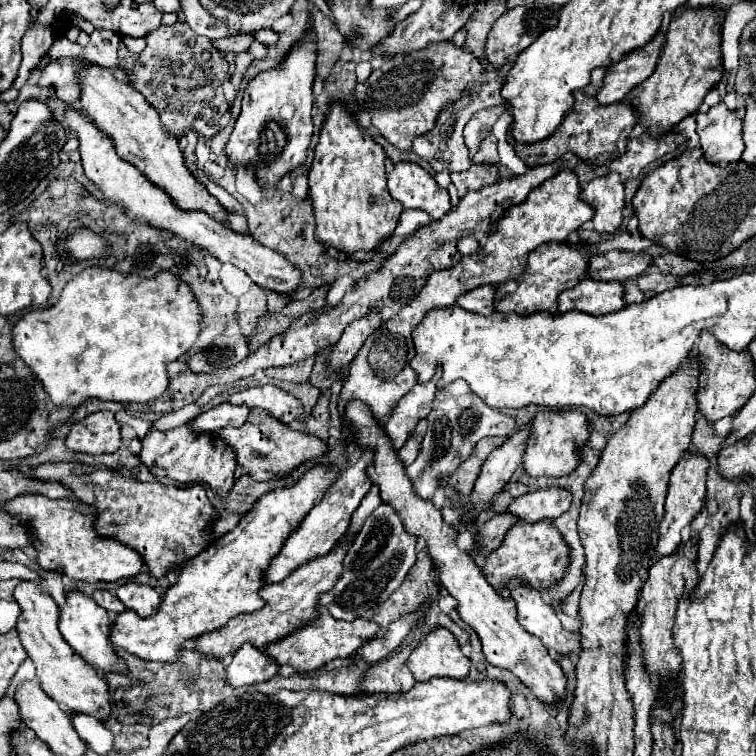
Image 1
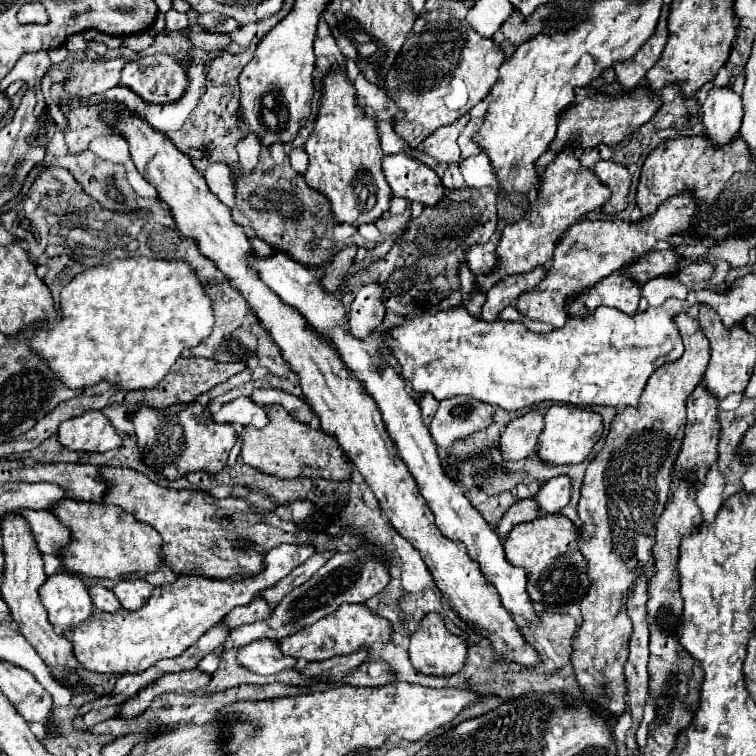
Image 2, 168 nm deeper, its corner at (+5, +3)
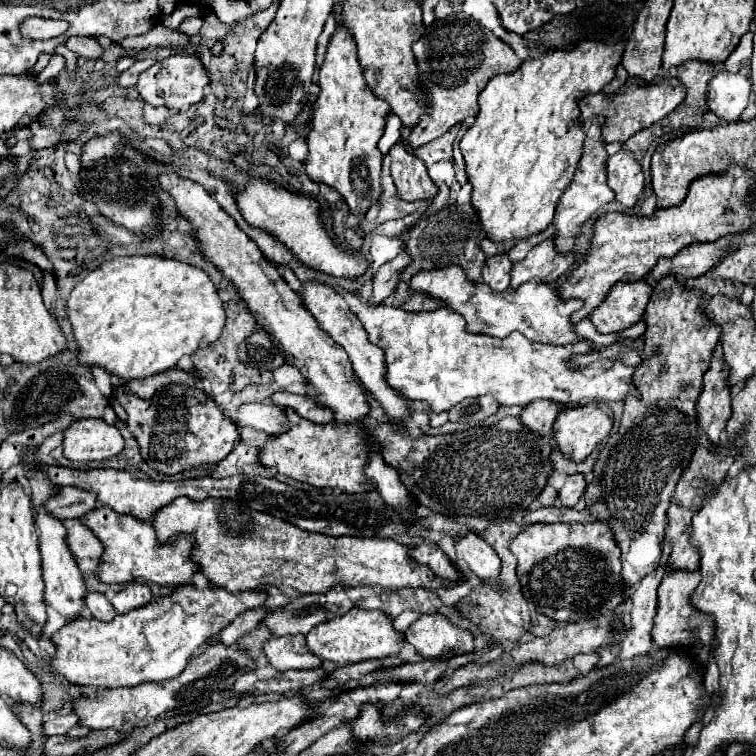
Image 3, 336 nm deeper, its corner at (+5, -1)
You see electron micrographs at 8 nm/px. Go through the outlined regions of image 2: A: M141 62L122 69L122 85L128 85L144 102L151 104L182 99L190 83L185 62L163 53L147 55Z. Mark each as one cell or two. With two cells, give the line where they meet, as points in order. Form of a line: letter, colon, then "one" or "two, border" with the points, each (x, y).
A: one

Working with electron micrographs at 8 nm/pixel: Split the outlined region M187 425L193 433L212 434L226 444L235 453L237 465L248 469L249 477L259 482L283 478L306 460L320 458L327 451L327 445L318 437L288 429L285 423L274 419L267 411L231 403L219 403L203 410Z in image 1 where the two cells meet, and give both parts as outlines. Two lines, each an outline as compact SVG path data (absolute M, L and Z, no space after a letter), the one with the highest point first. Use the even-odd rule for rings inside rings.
M219 403L198 415L187 423L193 433L207 433L215 435L225 427L241 427L250 414L251 409L246 406Z
M252 409L241 427L225 427L213 436L235 453L237 465L248 469L249 477L264 482L283 478L306 460L320 458L327 451L327 445L318 437L293 431L286 426L267 411Z

